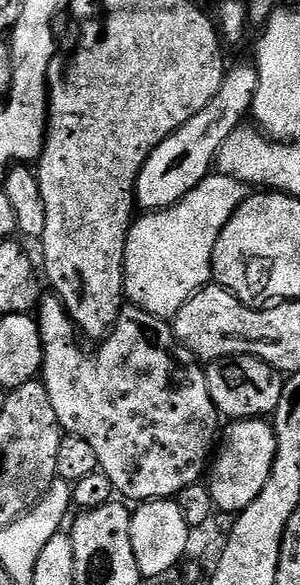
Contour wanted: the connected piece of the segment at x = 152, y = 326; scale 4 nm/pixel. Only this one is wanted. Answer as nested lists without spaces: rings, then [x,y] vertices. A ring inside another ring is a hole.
[[[46,294],[41,297],[41,303],[38,304],[36,309],[36,319],[38,329],[42,335],[42,349],[44,350],[40,380],[41,383],[46,385],[48,398],[52,398],[52,410],[56,410],[58,425],[62,427],[63,433],[84,438],[84,442],[89,442],[92,445],[92,450],[96,450],[99,469],[106,473],[106,477],[112,482],[115,493],[119,497],[127,496],[127,498],[122,497],[127,501],[169,500],[177,497],[180,490],[199,483],[203,479],[212,457],[215,455],[216,445],[220,440],[220,424],[218,428],[220,413],[217,406],[212,402],[212,394],[208,390],[208,382],[206,381],[206,369],[200,363],[198,357],[192,355],[189,348],[179,342],[178,335],[174,333],[173,327],[167,321],[161,320],[159,316],[148,314],[143,308],[137,306],[127,307],[123,311],[122,315],[114,323],[114,328],[109,336],[95,347],[98,348],[95,352],[85,352],[78,345],[80,333],[74,326],[74,319],[66,311],[57,295],[49,295]]]

